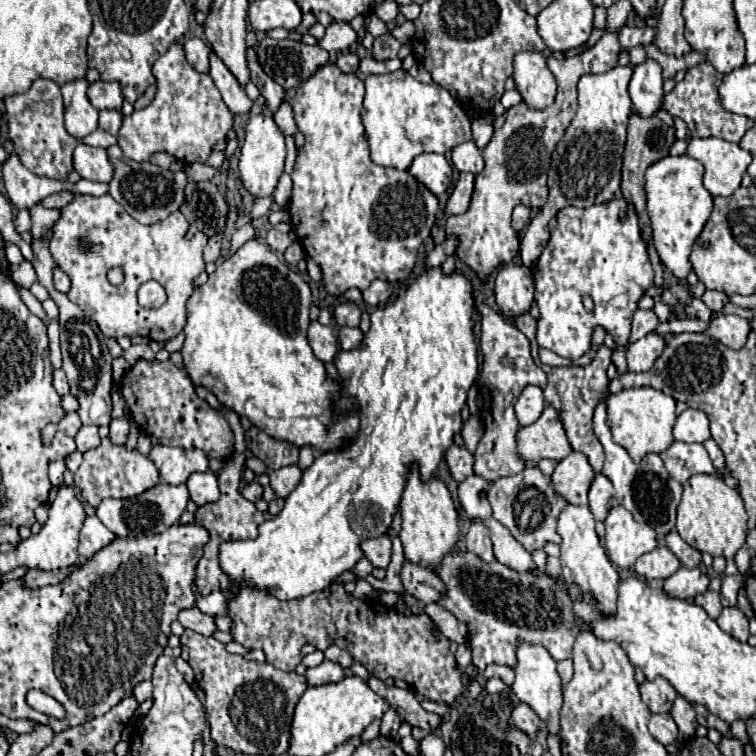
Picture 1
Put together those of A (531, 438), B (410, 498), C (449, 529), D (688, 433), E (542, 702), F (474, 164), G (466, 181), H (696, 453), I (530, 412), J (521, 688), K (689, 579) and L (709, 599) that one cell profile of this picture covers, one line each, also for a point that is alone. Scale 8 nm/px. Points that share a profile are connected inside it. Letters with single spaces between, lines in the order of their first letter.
A
B C
D
E J
F
G
H
I
K
L

